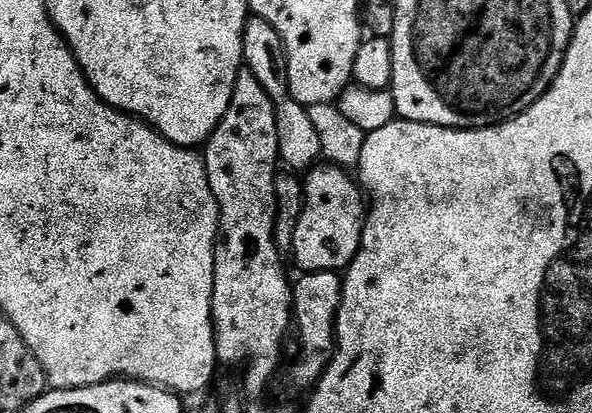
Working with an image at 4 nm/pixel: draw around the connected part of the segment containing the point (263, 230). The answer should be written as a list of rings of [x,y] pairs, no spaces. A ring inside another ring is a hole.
[[[241,69],[230,109],[214,129],[202,151],[208,184],[220,206],[220,233],[214,261],[214,293],[212,294],[212,330],[216,333],[216,357],[228,367],[248,366],[244,383],[252,395],[260,395],[268,387],[276,366],[280,363],[280,350],[284,338],[290,335],[294,323],[292,314],[293,284],[284,272],[285,256],[275,241],[276,197],[275,181],[280,159],[275,109],[266,90],[258,83],[254,73]]]

